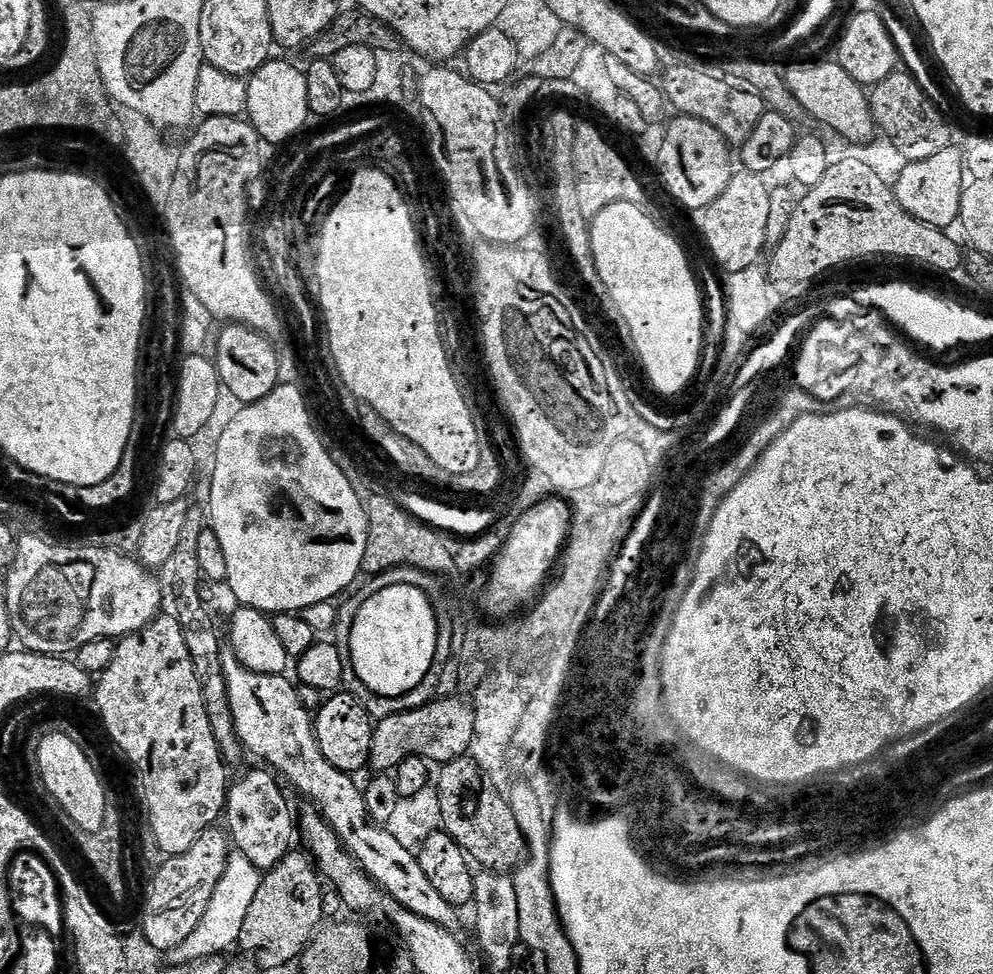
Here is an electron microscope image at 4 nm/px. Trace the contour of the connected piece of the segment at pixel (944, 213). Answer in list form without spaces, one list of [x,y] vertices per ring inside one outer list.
[[[953,146],[942,150],[942,154],[934,154],[934,158],[922,158],[905,163],[903,165],[905,168],[901,170],[900,177],[894,180],[894,191],[901,206],[914,218],[918,218],[935,228],[951,229],[951,224],[955,225],[960,219],[965,153],[959,152],[958,148]]]

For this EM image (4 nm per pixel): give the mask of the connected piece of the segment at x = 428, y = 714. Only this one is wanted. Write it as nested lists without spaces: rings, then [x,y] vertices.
[[[437,698],[409,712],[393,712],[375,725],[370,742],[371,771],[376,774],[392,774],[406,758],[420,756],[429,765],[443,766],[467,757],[474,738],[475,708],[469,701]]]

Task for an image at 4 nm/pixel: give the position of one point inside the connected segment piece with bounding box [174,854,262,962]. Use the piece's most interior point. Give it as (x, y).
(221, 926)

